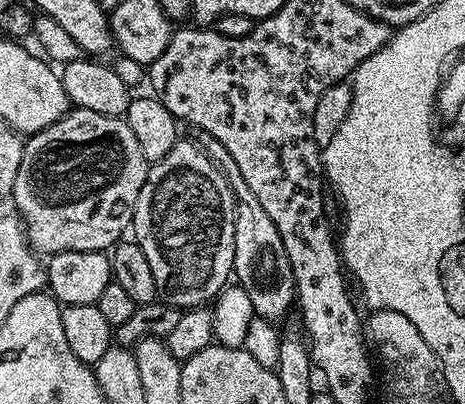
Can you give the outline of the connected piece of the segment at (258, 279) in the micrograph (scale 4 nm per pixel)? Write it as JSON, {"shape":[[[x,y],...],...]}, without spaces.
{"shape":[[[231,175],[231,180],[227,182],[231,192],[235,195],[235,215],[233,233],[233,261],[234,278],[240,286],[243,286],[250,297],[250,303],[254,307],[254,314],[258,318],[268,321],[276,321],[292,308],[295,295],[292,290],[283,285],[277,285],[273,291],[257,291],[265,288],[273,279],[277,271],[277,257],[282,256],[282,245],[277,227],[273,225],[269,215],[265,213],[261,201],[257,200],[257,195],[253,193],[249,185],[245,184],[241,175]]]}

